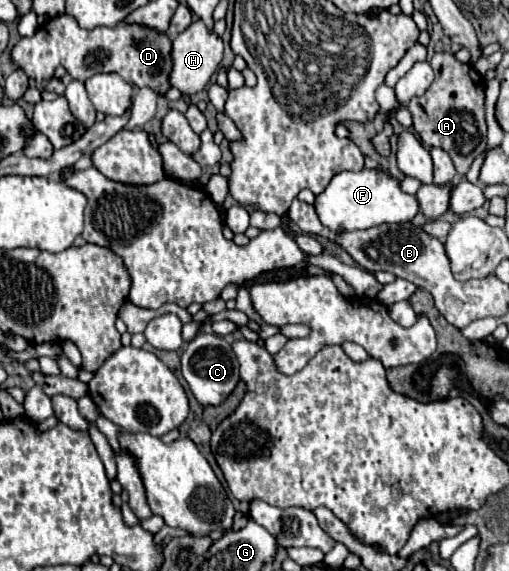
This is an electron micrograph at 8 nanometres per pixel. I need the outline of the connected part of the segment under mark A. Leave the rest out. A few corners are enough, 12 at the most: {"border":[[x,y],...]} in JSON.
{"border":[[450,53],[406,105],[458,175],[486,149],[484,79]]}

